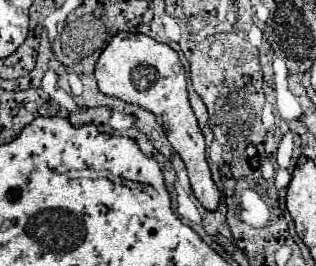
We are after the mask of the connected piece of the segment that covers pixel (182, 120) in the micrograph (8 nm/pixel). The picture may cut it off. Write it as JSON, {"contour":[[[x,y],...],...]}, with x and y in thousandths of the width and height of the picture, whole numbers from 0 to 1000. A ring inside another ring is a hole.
{"contour":[[[377,120],[320,195],[301,241],[301,293],[326,353],[465,406],[472,421],[497,436],[503,466],[528,496],[541,549],[554,556],[554,571],[573,586],[573,602],[592,624],[617,744],[655,789],[680,789],[693,774],[693,714],[668,669],[661,617],[649,594],[649,519],[623,474],[623,444],[592,376],[585,256],[566,226],[566,203],[541,173],[509,165],[484,150],[478,135],[459,135],[440,120],[434,128]]]}

